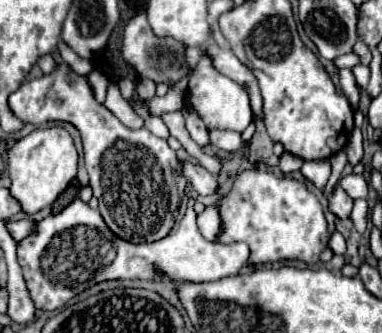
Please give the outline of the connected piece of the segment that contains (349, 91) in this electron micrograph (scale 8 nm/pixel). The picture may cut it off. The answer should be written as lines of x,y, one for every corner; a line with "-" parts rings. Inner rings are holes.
340,70
338,74
338,86
342,90
342,94
348,98
352,110
356,112
358,110
358,98
360,98
360,90
356,86
356,80
354,80
354,74
350,70

